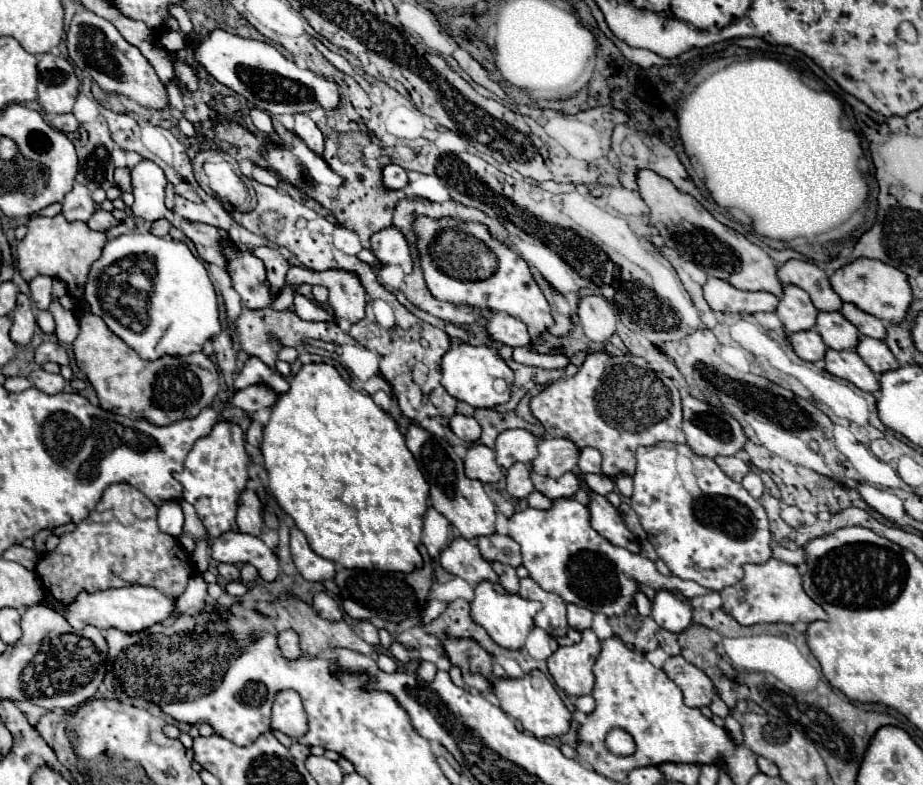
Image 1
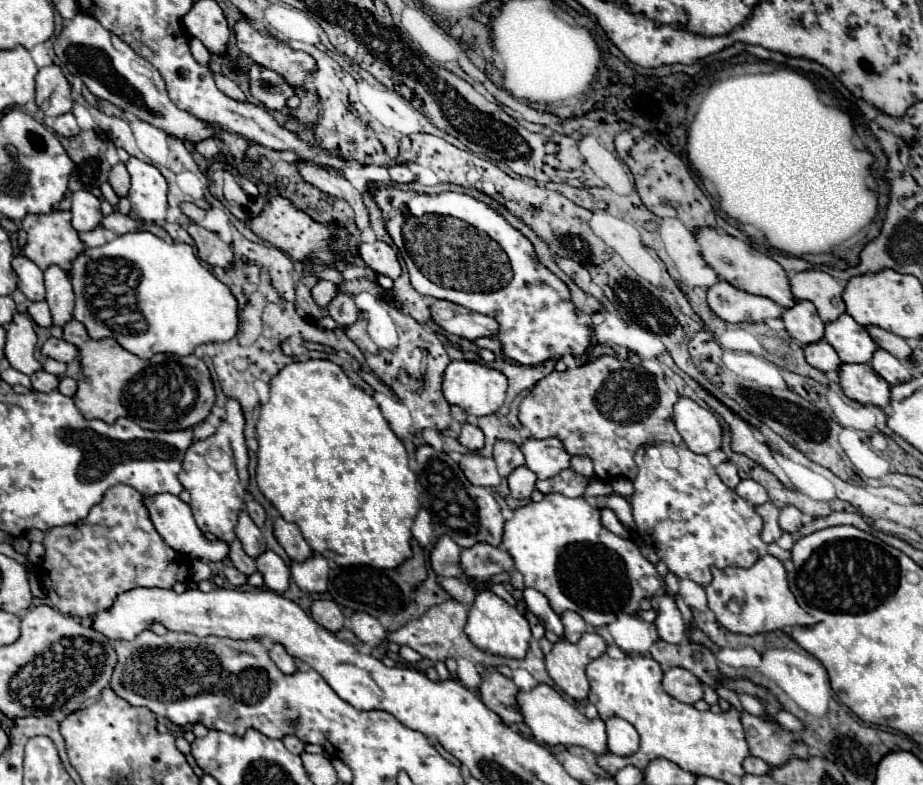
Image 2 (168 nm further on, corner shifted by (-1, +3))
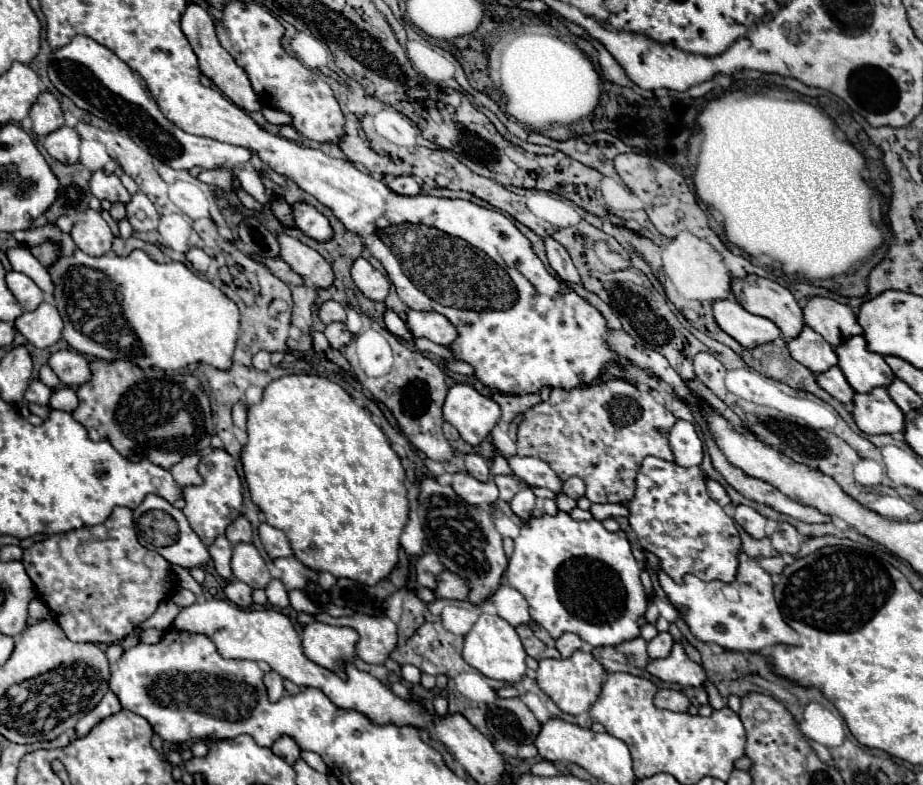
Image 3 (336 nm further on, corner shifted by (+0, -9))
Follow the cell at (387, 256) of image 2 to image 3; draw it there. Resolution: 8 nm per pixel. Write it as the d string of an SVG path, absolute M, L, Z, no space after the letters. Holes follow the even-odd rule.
M359 258L351 268L351 278L355 286L361 290L361 294L369 300L383 302L389 292L389 278L375 270L365 258Z

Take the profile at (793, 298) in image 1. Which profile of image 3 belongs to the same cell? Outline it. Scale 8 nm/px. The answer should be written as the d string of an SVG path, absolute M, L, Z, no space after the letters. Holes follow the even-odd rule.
M805 326L803 332L795 340L791 340L787 346L789 346L791 356L799 364L809 368L813 374L823 374L825 370L829 370L831 366L837 364L835 350L829 348L825 338L821 338L809 326Z

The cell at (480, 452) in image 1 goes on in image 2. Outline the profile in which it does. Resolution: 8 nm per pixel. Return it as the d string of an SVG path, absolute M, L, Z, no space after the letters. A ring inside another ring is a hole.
M468 452L460 460L460 468L466 474L466 478L476 486L498 486L500 474L496 470L494 458L486 458L478 452Z

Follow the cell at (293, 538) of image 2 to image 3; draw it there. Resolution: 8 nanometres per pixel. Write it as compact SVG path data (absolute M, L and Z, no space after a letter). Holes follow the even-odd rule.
M261 524L259 526L259 538L261 544L265 548L265 552L269 554L269 558L283 558L283 556L291 556L291 546L285 538L285 534L269 524Z

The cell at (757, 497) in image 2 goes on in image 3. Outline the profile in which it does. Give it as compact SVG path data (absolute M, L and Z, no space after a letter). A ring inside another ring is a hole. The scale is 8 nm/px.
M737 506L733 520L755 540L765 538L765 518L751 506Z

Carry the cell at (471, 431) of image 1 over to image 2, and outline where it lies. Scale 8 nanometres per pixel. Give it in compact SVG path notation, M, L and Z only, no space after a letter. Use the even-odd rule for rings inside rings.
M464 422L462 424L462 430L460 430L458 440L468 450L480 450L484 446L484 434L482 434L482 430L478 430L478 426L476 424L470 424L470 422Z

